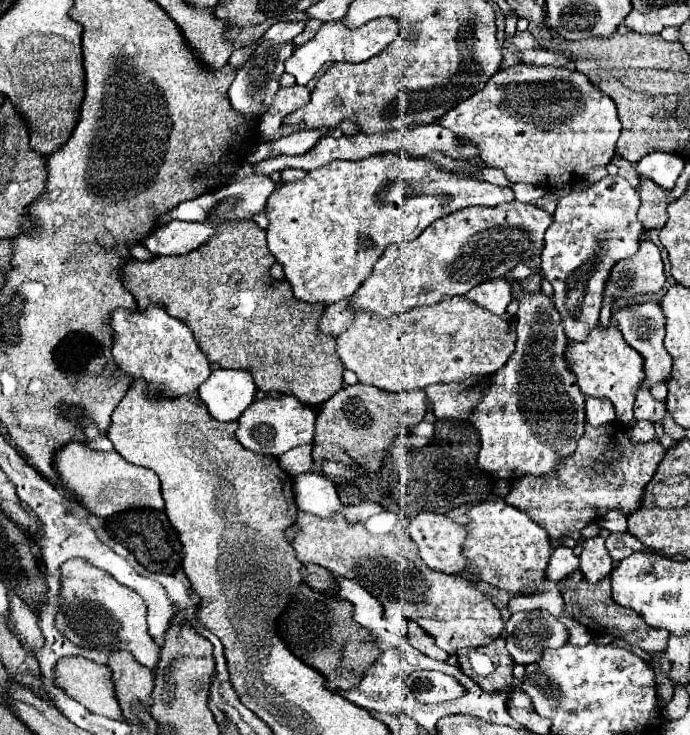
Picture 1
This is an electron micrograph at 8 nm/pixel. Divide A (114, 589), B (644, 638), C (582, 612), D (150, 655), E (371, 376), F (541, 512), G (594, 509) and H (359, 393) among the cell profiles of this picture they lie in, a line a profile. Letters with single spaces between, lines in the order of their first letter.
A D
B C
E
F G
H

